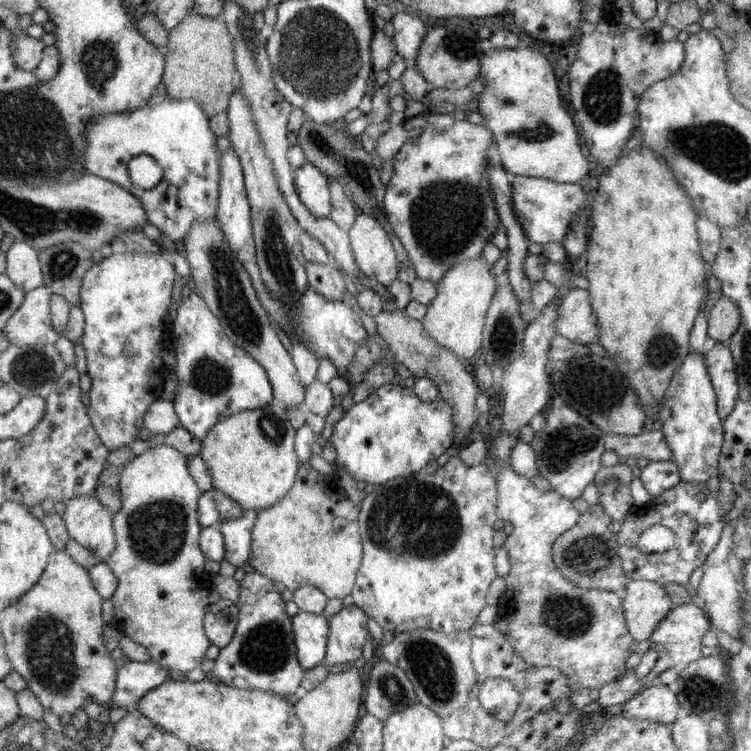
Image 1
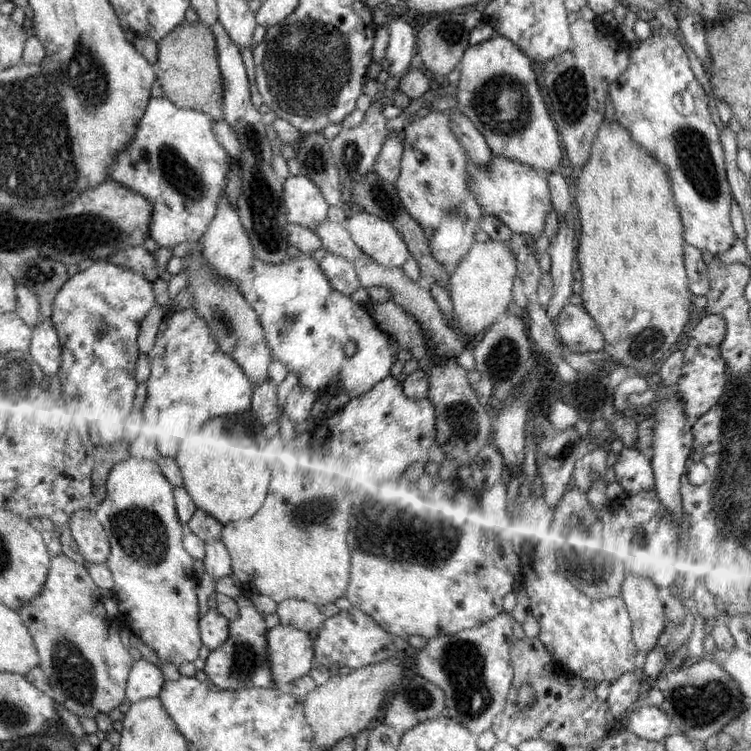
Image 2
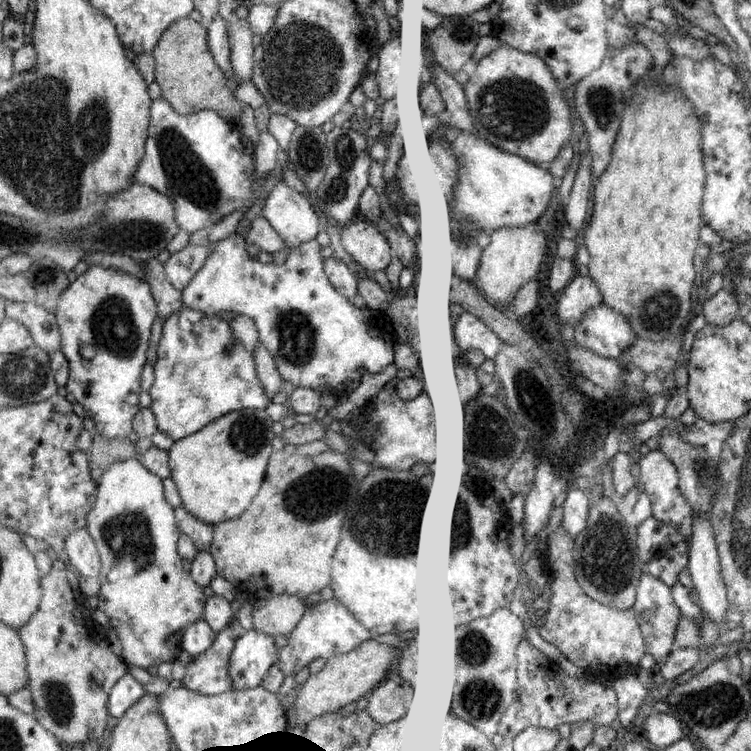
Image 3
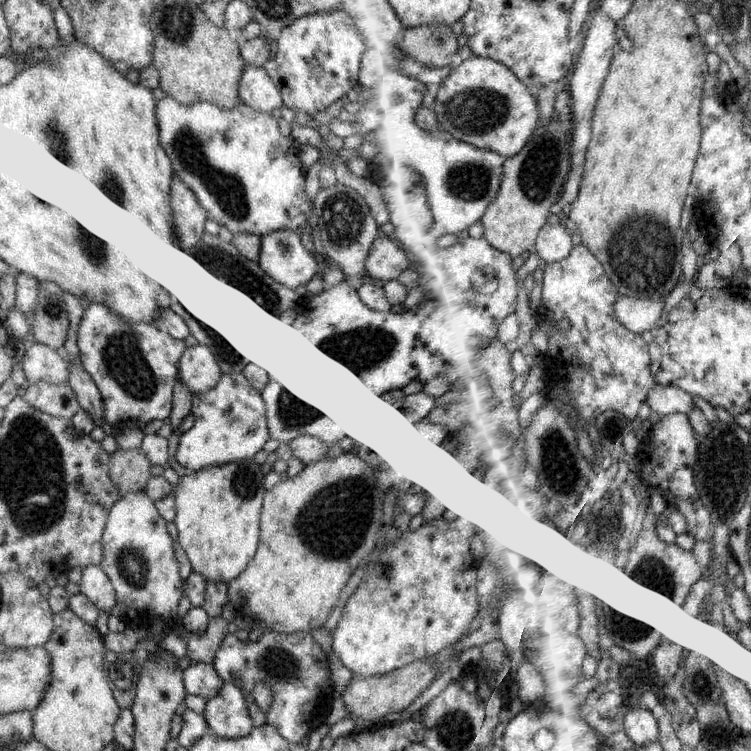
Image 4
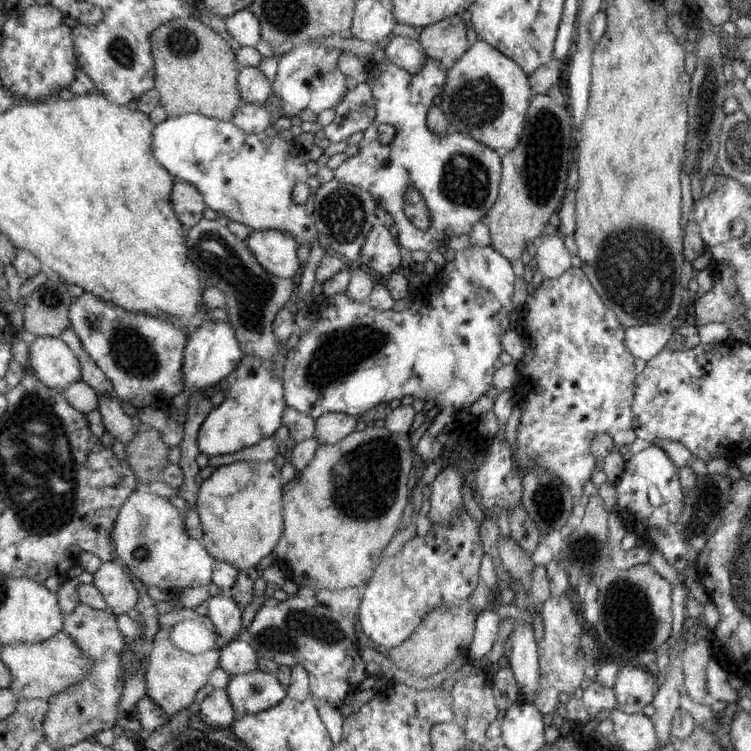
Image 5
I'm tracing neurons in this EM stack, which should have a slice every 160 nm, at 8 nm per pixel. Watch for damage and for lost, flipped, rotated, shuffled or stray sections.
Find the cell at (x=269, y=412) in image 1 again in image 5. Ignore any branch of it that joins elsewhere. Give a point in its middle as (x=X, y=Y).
(x=242, y=505)

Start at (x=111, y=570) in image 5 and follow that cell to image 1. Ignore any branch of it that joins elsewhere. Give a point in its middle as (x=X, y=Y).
(x=89, y=522)

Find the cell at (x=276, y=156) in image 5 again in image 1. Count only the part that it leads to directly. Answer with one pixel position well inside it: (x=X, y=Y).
(x=178, y=134)

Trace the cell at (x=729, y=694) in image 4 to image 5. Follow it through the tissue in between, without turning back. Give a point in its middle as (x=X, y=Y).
(x=744, y=734)

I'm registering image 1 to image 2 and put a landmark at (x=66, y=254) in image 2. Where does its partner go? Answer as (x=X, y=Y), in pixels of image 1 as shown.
(x=90, y=250)

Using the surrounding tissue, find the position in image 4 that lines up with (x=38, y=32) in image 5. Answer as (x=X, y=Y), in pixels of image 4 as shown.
(x=37, y=17)

